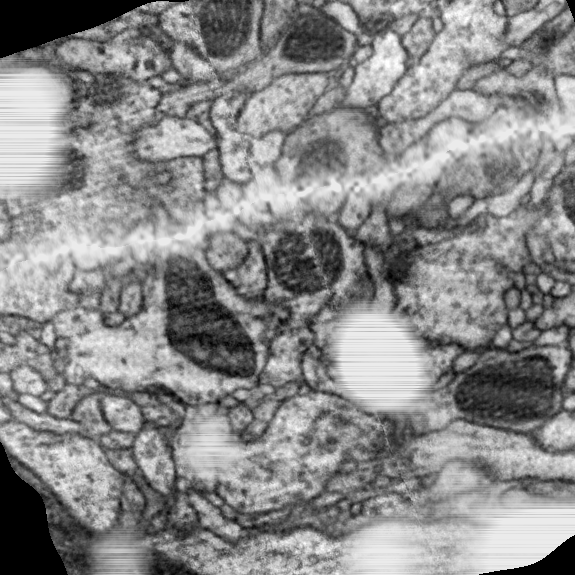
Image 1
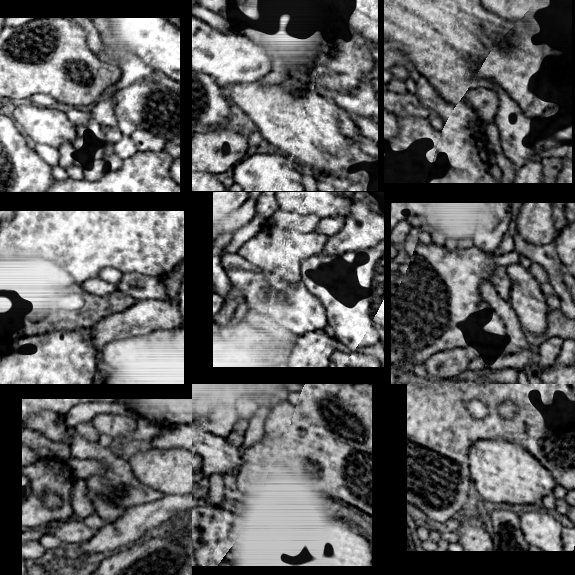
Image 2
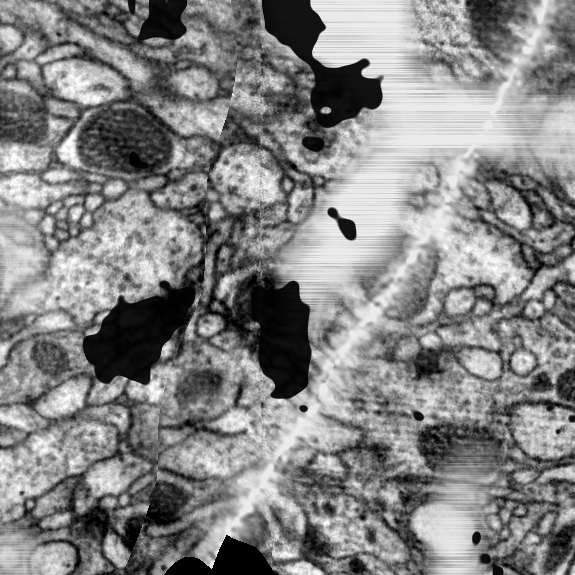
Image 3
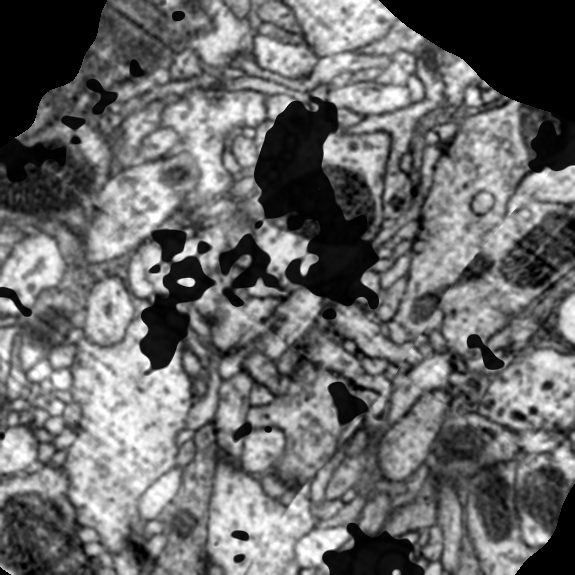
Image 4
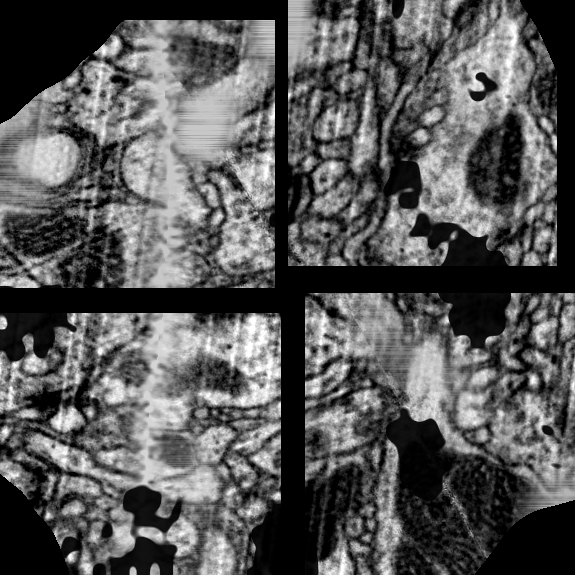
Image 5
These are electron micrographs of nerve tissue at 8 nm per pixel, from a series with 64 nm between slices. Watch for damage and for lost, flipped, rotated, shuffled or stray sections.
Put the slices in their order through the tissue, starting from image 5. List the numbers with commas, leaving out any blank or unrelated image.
5, 4, 2, 3, 1

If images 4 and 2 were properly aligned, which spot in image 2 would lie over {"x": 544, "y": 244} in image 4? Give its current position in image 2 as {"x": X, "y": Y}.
{"x": 426, "y": 467}

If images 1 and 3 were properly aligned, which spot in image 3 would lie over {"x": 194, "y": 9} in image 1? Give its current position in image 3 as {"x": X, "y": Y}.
{"x": 267, "y": 550}

